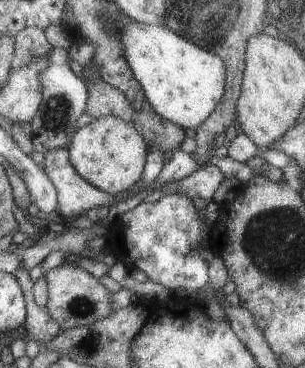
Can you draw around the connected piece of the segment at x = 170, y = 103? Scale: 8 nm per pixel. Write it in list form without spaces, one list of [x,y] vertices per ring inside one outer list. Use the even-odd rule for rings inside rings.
[[[138,21],[126,25],[120,35],[124,57],[140,82],[152,109],[162,119],[182,129],[196,129],[216,109],[226,85],[224,61],[208,48],[178,35],[168,27]]]

